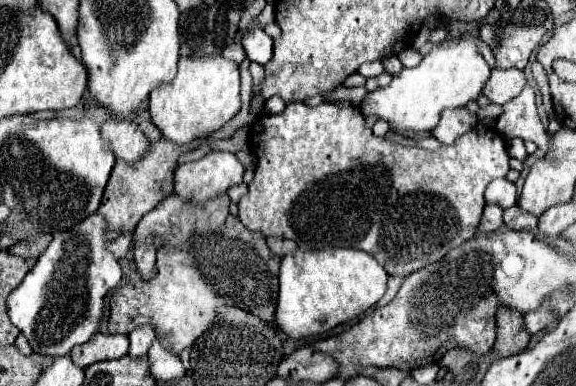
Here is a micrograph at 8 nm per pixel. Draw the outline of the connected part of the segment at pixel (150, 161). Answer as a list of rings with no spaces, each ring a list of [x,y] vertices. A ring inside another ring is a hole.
[[[160,138],[158,142],[150,144],[150,150],[146,152],[146,156],[142,160],[138,160],[134,164],[116,160],[112,174],[110,174],[110,182],[106,184],[106,190],[104,190],[102,204],[98,208],[98,214],[102,214],[102,218],[106,218],[108,230],[114,230],[118,234],[130,234],[146,212],[150,212],[164,198],[168,198],[174,192],[172,176],[174,176],[174,168],[178,164],[180,154],[194,150],[198,144],[200,144],[200,140],[192,142],[190,146],[178,146],[170,140]]]

